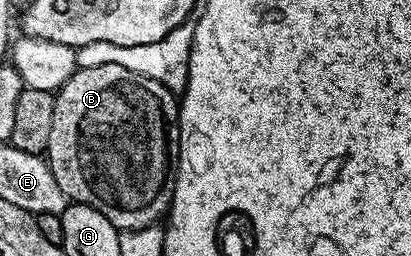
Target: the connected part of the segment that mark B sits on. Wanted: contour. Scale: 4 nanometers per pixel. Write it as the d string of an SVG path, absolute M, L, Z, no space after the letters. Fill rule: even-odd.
M124 65L79 66L54 95L52 133L48 133L44 152L67 200L87 203L92 209L104 213L119 232L155 226L170 206L172 168L176 163L172 140L178 130L179 106L175 92L152 77L124 69Z

